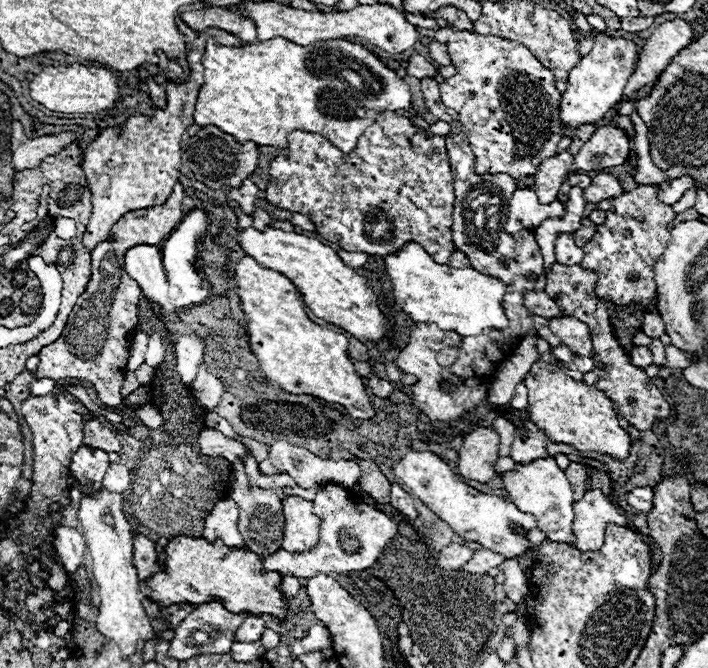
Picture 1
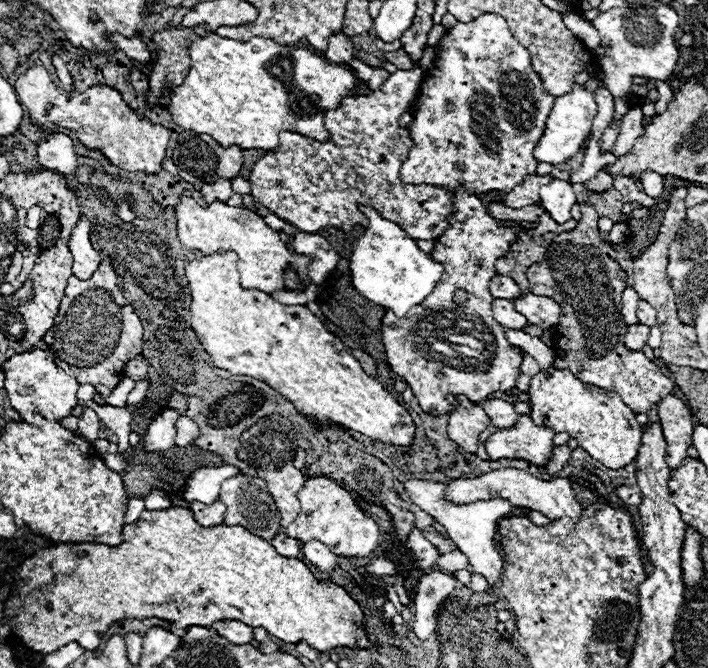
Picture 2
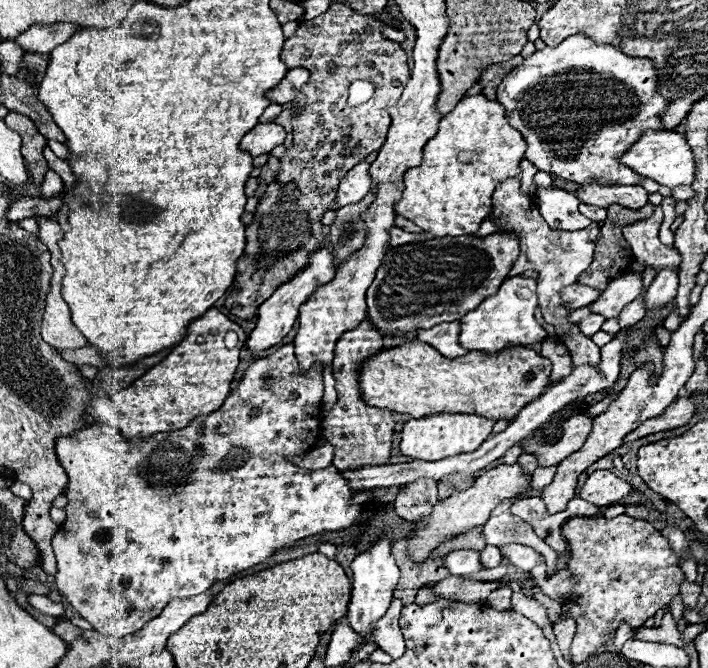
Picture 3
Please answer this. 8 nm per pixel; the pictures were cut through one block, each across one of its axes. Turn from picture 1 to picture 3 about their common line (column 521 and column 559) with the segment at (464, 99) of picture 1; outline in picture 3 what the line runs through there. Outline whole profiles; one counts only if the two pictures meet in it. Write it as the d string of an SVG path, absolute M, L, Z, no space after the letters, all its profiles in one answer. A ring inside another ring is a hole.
M572 34L556 48L546 46L526 58L524 64L516 66L498 86L498 102L504 104L506 114L522 110L522 114L530 116L522 118L522 128L518 130L528 142L526 160L532 160L538 170L576 184L598 182L604 186L638 184L644 180L644 176L638 176L622 164L620 158L642 138L644 130L664 130L660 114L670 106L658 92L658 70L652 60L628 56L612 44L596 44L586 34Z

